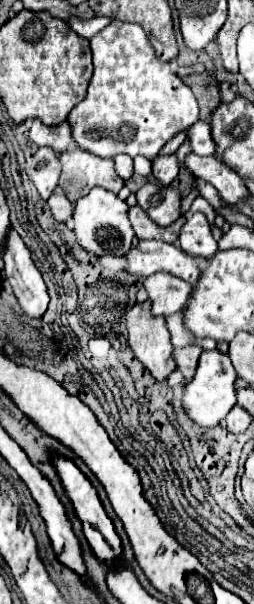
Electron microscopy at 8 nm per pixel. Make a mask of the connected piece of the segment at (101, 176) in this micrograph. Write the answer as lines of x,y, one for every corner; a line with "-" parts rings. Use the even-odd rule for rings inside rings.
74,147
62,153
58,159
62,163
60,187
68,197
68,201
72,203
88,195
88,191
96,185
112,193
118,193
124,185
124,179
120,179
114,171
112,159
96,157
90,151
84,151
80,147

